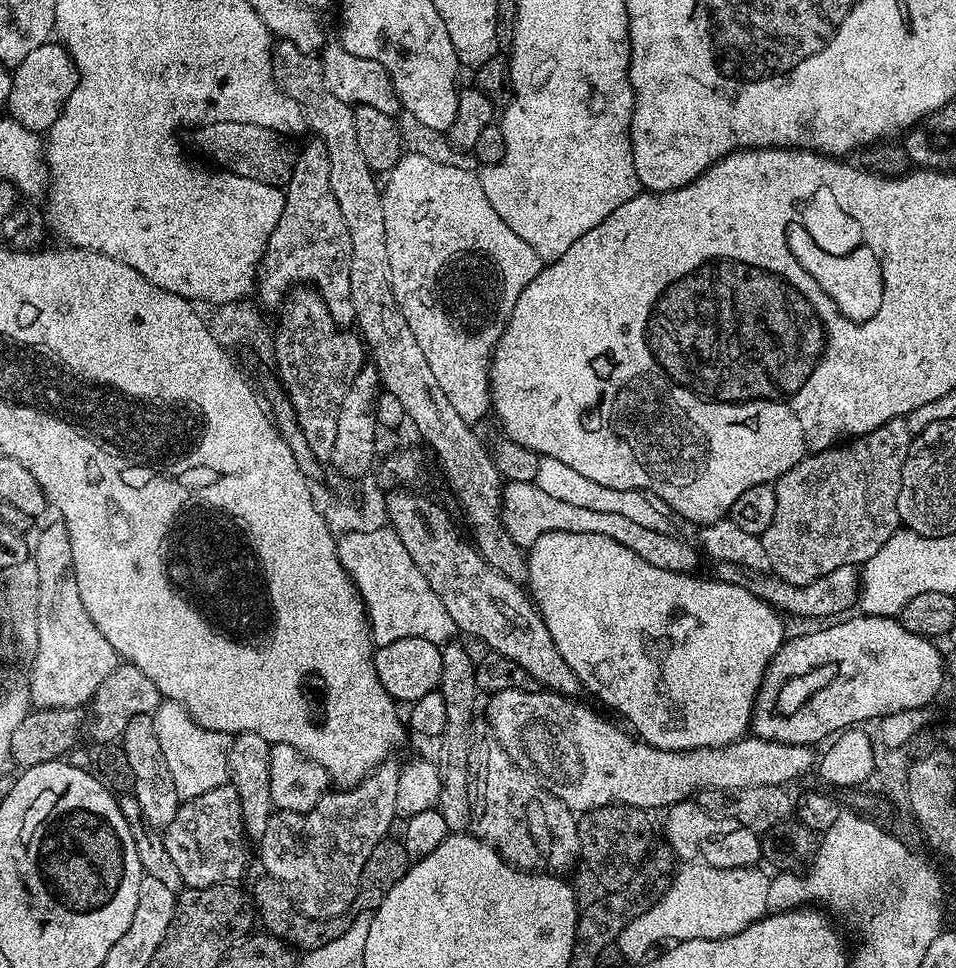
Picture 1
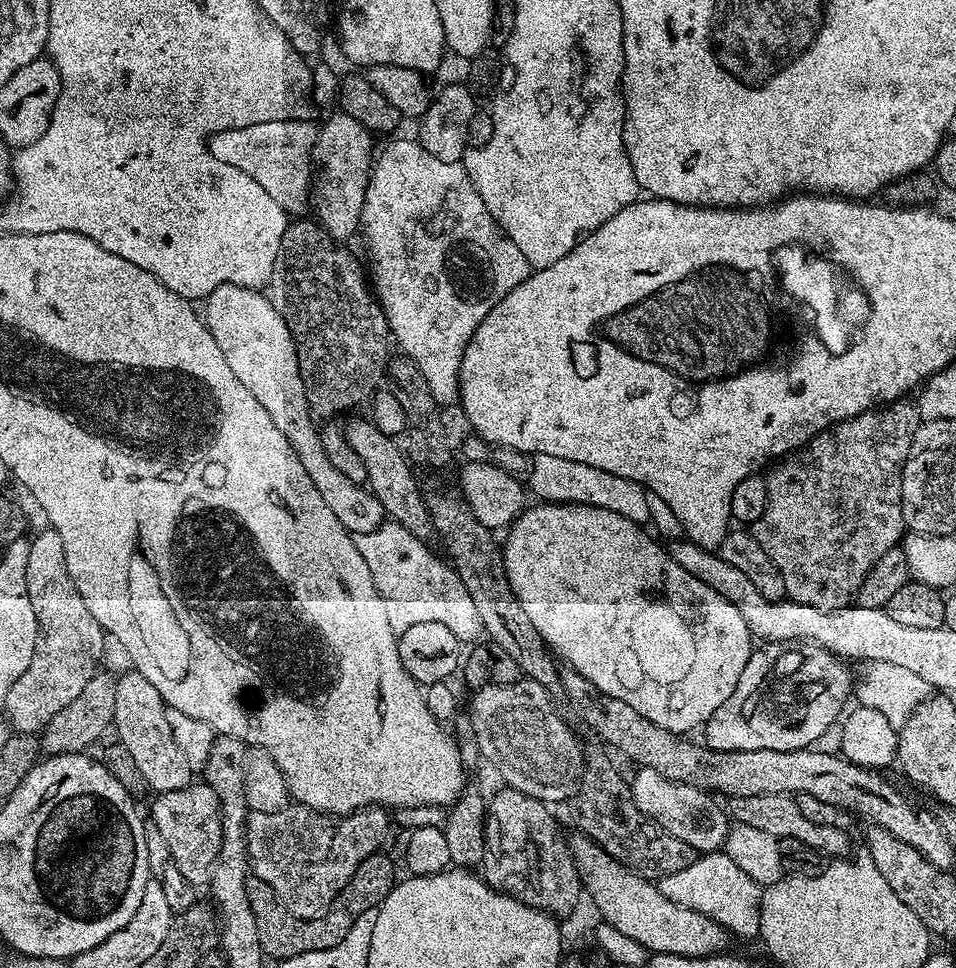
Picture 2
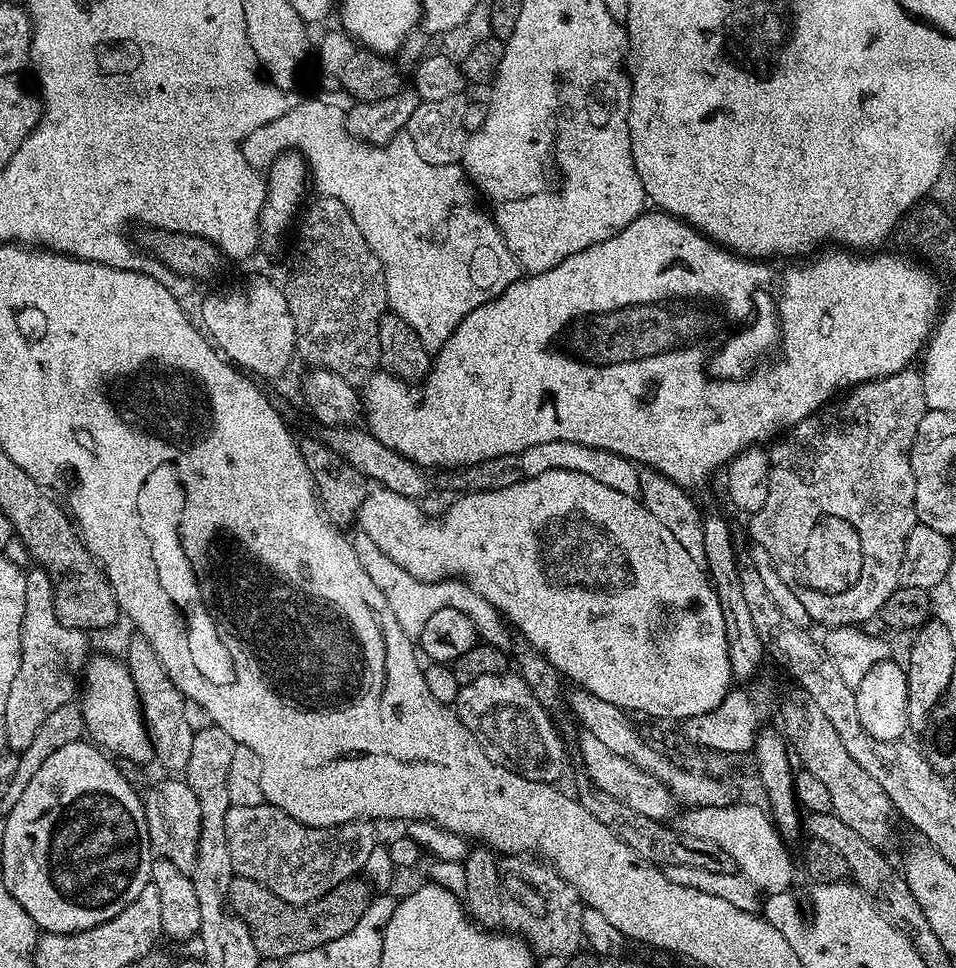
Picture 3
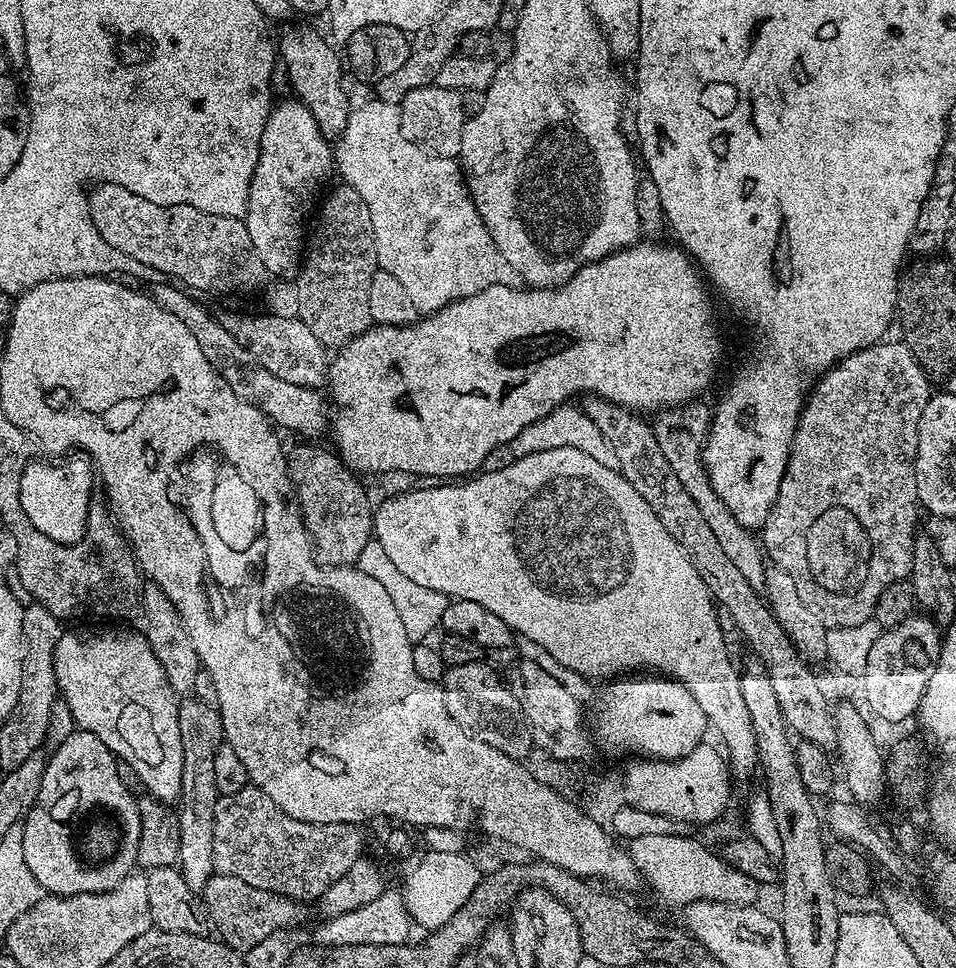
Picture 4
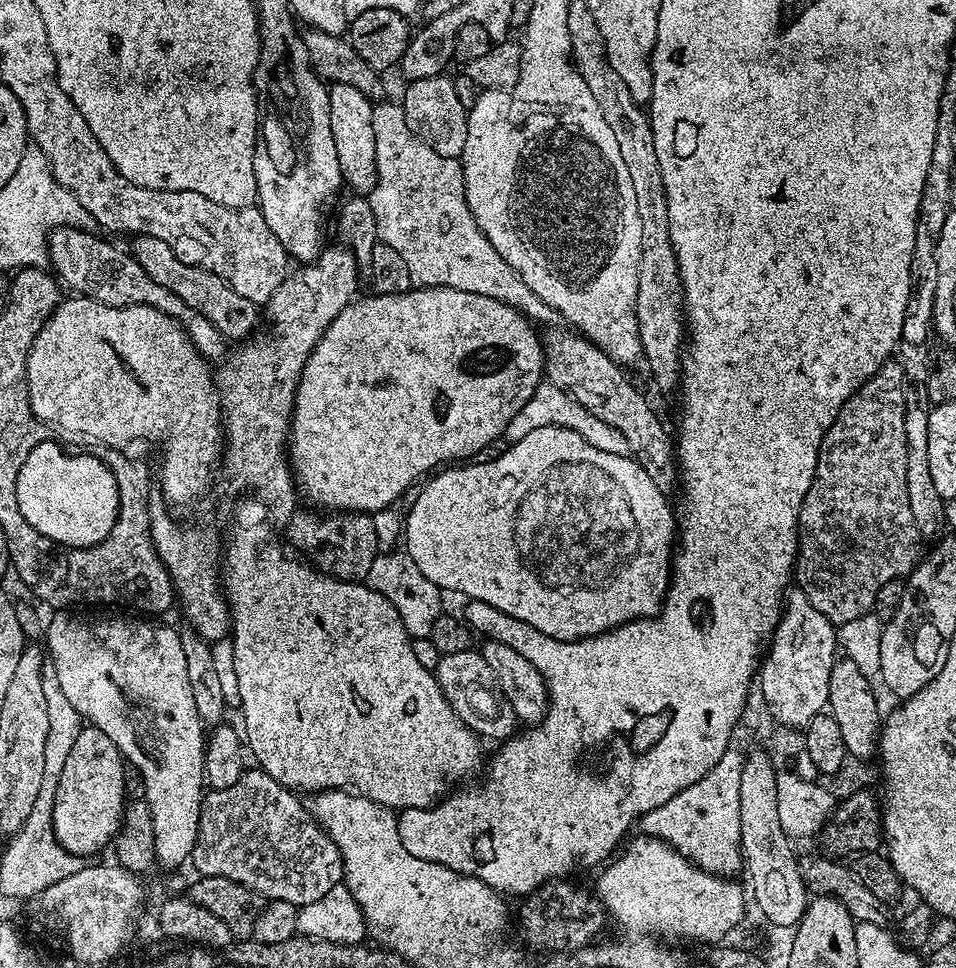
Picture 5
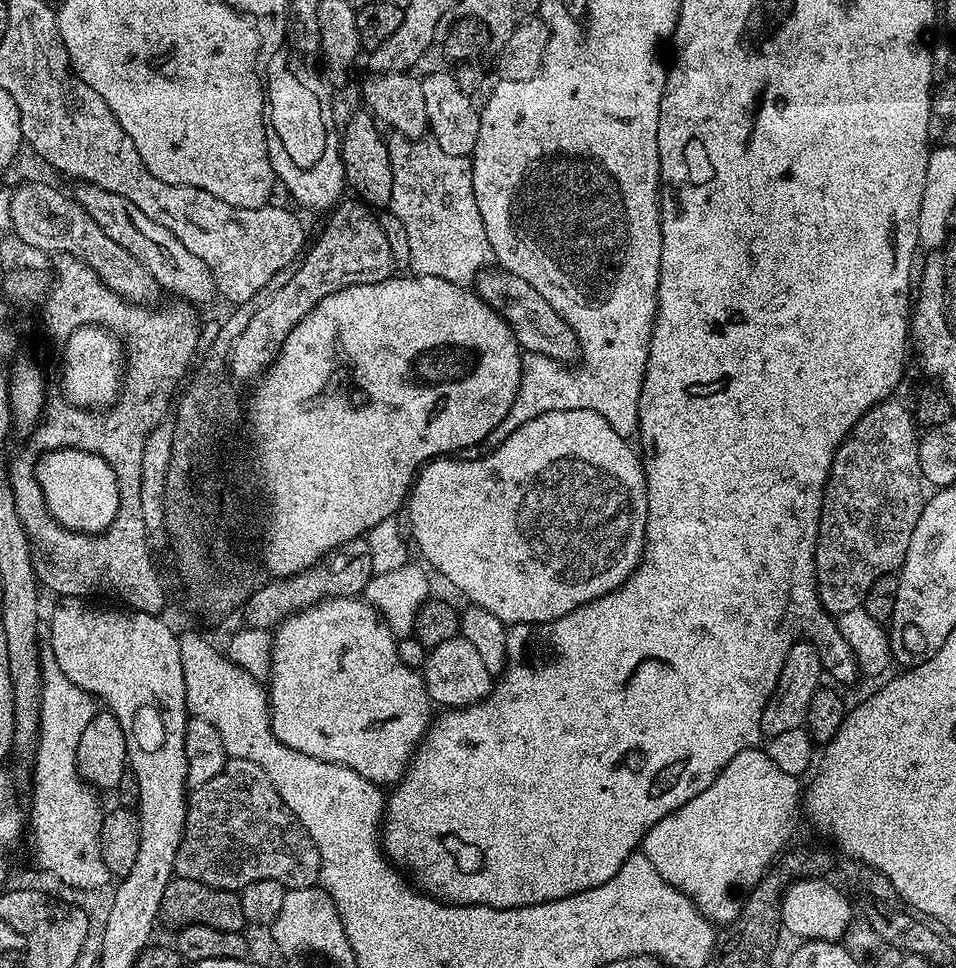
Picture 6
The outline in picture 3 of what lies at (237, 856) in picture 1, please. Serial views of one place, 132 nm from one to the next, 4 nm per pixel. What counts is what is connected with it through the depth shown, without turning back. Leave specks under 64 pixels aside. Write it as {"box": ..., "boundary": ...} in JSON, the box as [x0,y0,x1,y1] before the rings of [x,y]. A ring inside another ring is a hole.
{"box":[143,778,202,873],"boundary":[[[183,778],[160,780],[147,793],[143,793],[146,830],[150,834],[152,851],[161,860],[174,862],[178,870],[191,873],[198,858],[198,834],[202,826],[202,809],[194,790],[190,790],[188,781]]]}

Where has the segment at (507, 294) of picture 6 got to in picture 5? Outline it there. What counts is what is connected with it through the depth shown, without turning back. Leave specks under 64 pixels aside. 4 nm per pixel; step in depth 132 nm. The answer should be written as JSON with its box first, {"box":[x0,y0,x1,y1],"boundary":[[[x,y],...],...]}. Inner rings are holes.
{"box":[542,326,678,493],"boundary":[[[552,326],[547,329],[548,333],[543,333],[542,343],[544,346],[544,376],[547,383],[558,386],[558,390],[562,390],[568,396],[573,396],[584,409],[590,414],[594,414],[594,418],[602,418],[602,422],[606,422],[614,430],[618,430],[626,438],[626,446],[632,457],[642,466],[642,470],[646,470],[646,474],[650,474],[650,478],[654,480],[654,486],[658,486],[665,492],[671,493],[678,484],[678,465],[674,455],[674,442],[670,437],[670,432],[664,429],[664,424],[660,421],[660,416],[654,409],[648,405],[648,400],[628,381],[628,376],[623,367],[612,360],[602,349],[593,344],[587,336],[580,335],[579,332],[571,327],[556,328]]]}

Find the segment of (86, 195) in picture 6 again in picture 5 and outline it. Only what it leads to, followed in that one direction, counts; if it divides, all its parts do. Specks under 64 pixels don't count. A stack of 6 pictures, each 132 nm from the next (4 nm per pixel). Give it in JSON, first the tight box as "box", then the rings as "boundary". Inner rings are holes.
{"box":[130,236,262,342],"boundary":[[[136,236],[133,241],[130,252],[135,256],[138,266],[142,266],[142,270],[146,270],[146,274],[150,274],[154,282],[166,286],[166,290],[174,290],[174,294],[178,294],[178,298],[182,298],[186,306],[194,306],[194,310],[198,310],[202,318],[214,322],[225,341],[243,342],[257,331],[256,323],[262,320],[261,309],[254,302],[250,302],[250,298],[242,298],[242,294],[238,294],[238,290],[218,278],[218,274],[182,262],[182,258],[178,258],[178,254],[174,254],[174,250],[170,250],[170,246],[162,242],[162,238]]]}

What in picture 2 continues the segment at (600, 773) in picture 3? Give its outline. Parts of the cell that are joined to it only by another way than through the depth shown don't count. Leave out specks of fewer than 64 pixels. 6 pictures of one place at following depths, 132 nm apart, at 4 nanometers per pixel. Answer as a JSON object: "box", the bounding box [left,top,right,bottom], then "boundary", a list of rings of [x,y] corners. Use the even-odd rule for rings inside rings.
{"box":[630,767,730,854],"boundary":[[[637,767],[636,773],[630,776],[632,797],[656,827],[669,832],[674,838],[682,838],[686,846],[694,846],[698,854],[705,852],[719,852],[725,847],[725,840],[730,829],[730,816],[723,807],[720,808],[711,800],[709,793],[694,785],[684,784],[682,781],[671,781],[663,777],[656,769]]]}

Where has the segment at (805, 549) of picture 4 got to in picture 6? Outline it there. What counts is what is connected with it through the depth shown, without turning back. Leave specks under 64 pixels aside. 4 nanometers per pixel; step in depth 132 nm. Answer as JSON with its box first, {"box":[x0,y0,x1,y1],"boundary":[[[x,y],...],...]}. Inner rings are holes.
{"box":[816,398,926,614],"boundary":[[[897,398],[881,400],[875,404],[861,420],[855,424],[848,436],[842,441],[840,447],[836,449],[836,457],[832,463],[832,468],[828,471],[828,481],[824,487],[824,501],[820,507],[820,525],[816,535],[816,589],[820,592],[822,606],[829,614],[839,614],[846,610],[854,610],[861,607],[866,598],[866,590],[878,582],[878,578],[891,576],[904,564],[906,550],[910,546],[910,534],[914,534],[914,526],[918,526],[918,518],[924,509],[926,499],[926,481],[920,475],[920,459],[918,450],[920,442],[918,439],[918,425],[913,413]]]}

